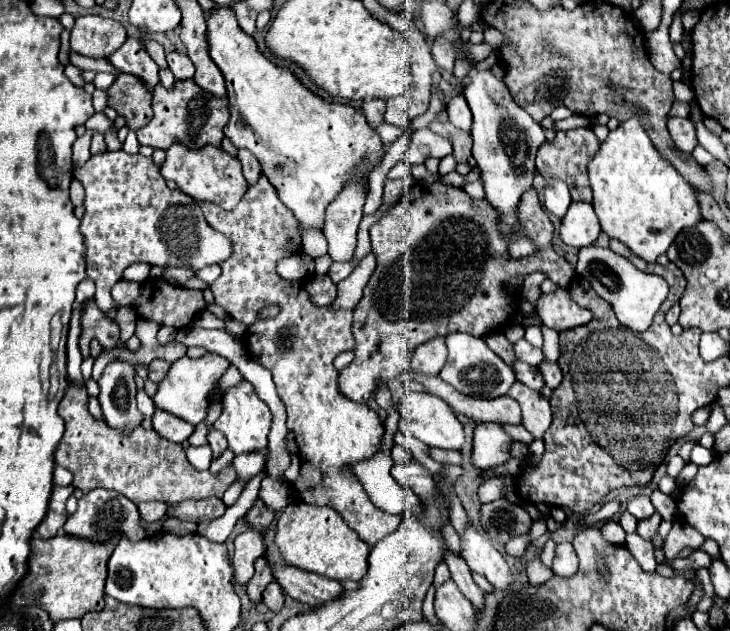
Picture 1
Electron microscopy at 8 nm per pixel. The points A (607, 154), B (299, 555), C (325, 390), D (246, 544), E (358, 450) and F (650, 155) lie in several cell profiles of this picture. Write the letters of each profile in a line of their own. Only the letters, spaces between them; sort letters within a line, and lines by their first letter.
A F
B
C E
D

